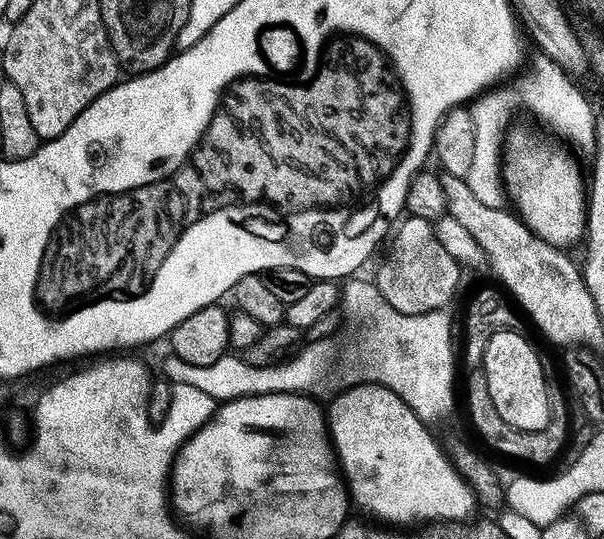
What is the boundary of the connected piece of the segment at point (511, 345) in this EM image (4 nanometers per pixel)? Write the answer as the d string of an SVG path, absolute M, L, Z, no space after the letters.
M507 328L496 330L488 338L488 346L480 359L488 370L488 386L492 386L492 398L496 398L502 417L514 428L539 432L552 419L550 384L537 354L522 339L519 333Z

